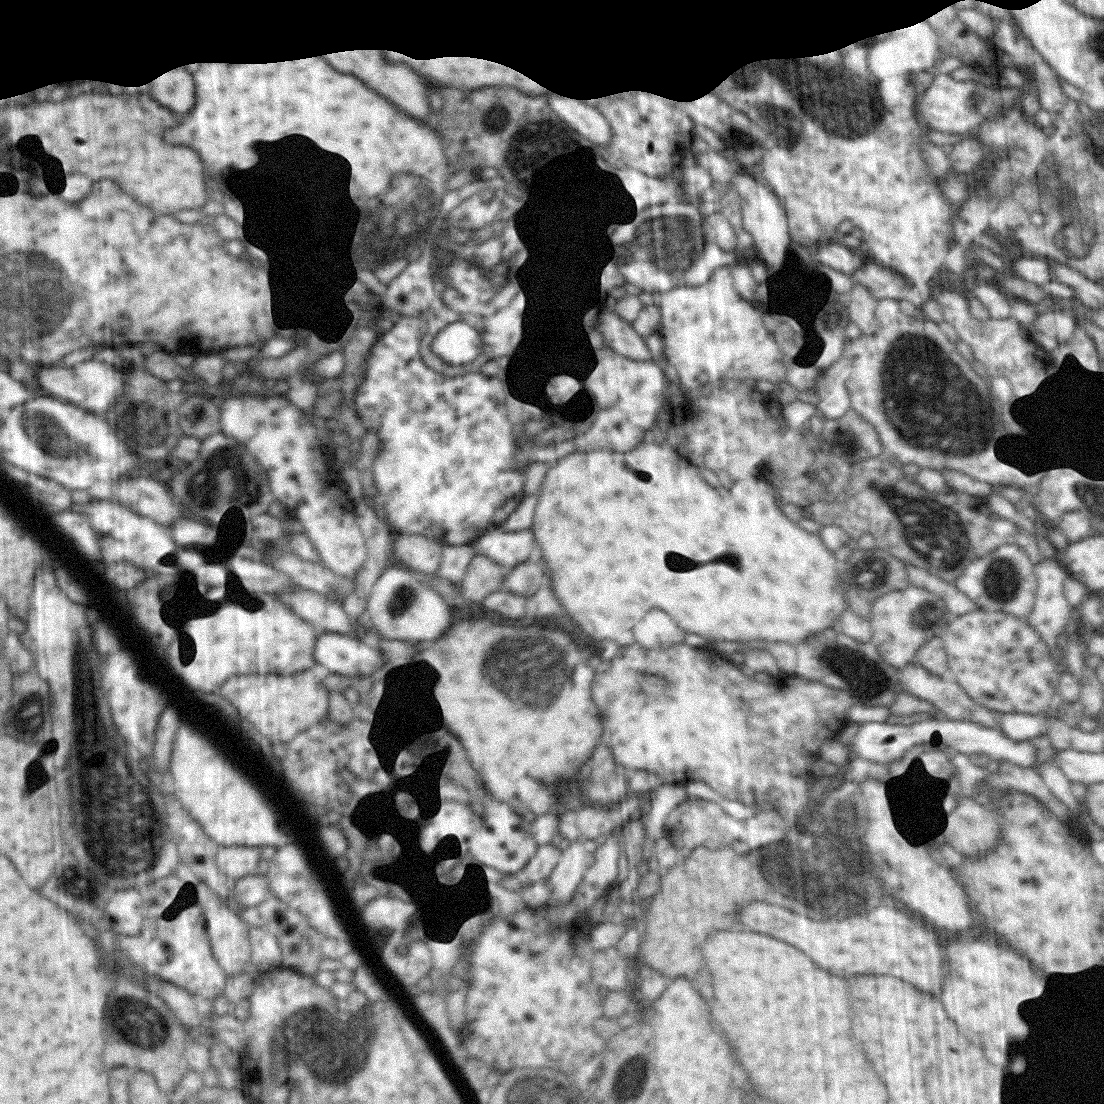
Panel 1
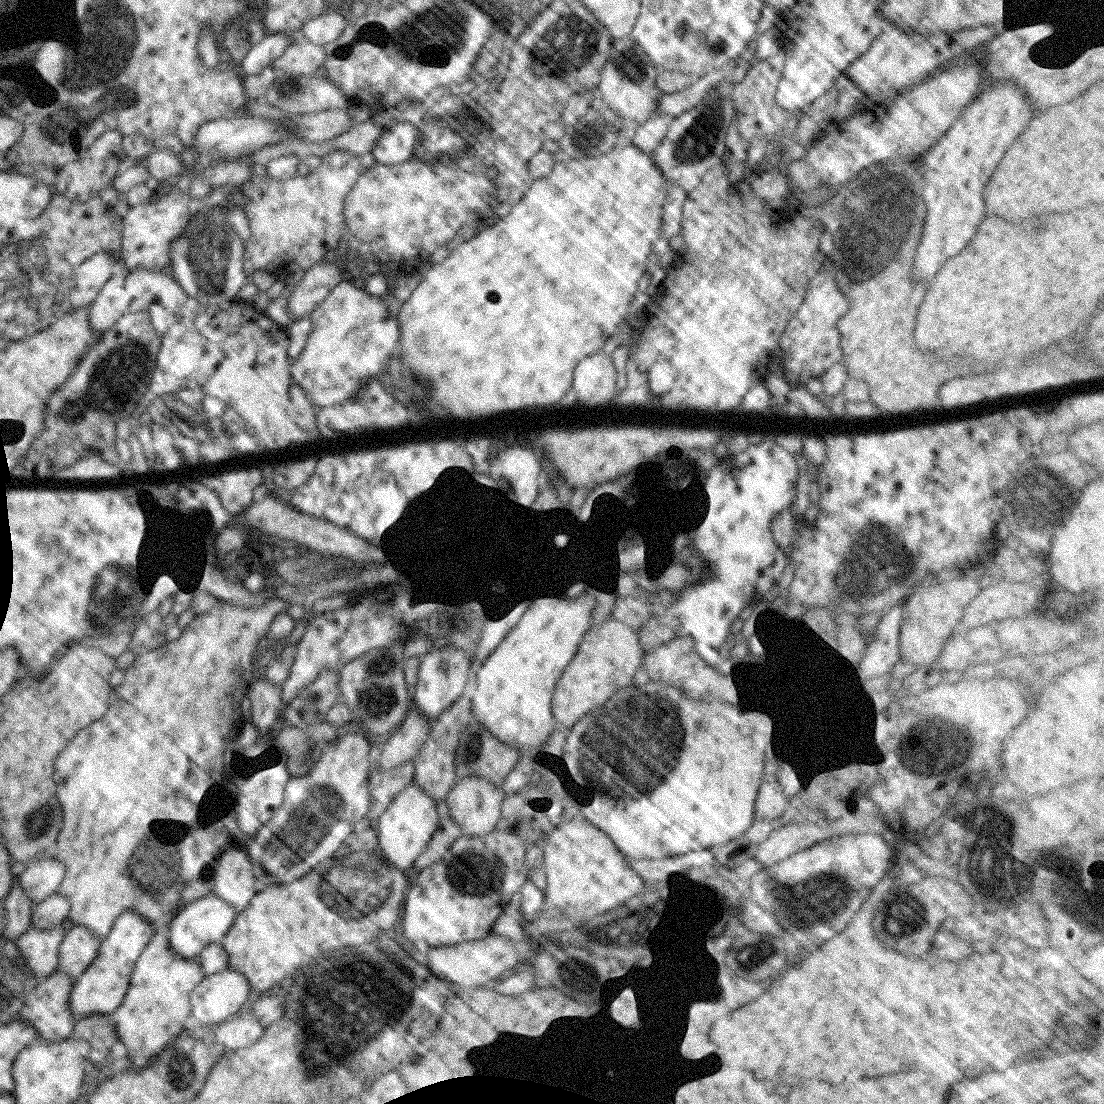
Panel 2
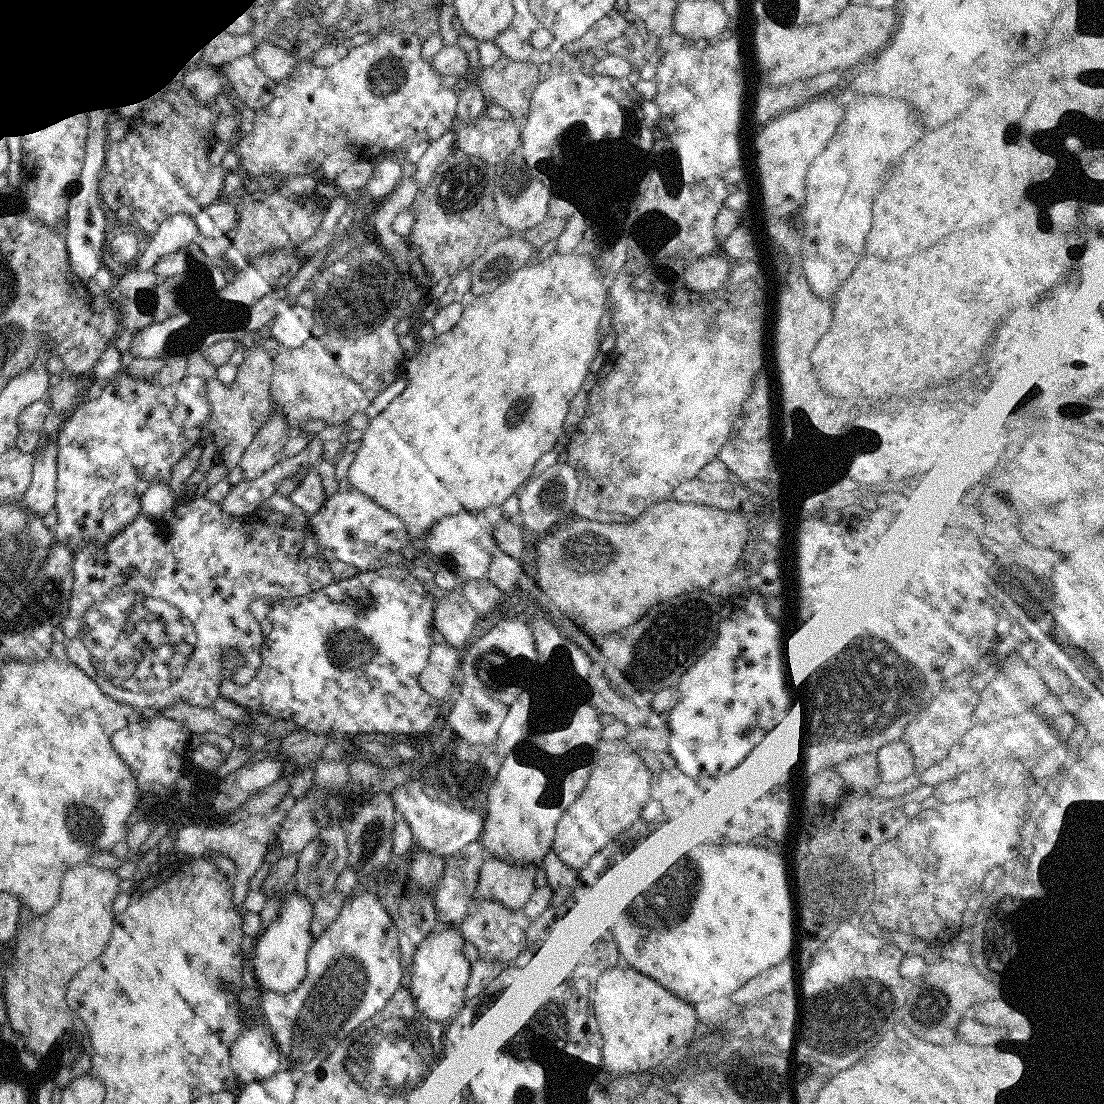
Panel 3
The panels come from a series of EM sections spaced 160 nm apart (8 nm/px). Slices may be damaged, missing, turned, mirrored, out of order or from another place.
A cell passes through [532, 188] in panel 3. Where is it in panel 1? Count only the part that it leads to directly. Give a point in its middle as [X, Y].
[901, 620]

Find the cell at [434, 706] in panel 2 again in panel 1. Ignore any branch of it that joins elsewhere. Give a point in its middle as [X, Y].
[201, 538]

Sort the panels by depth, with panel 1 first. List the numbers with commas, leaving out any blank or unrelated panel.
1, 2, 3

